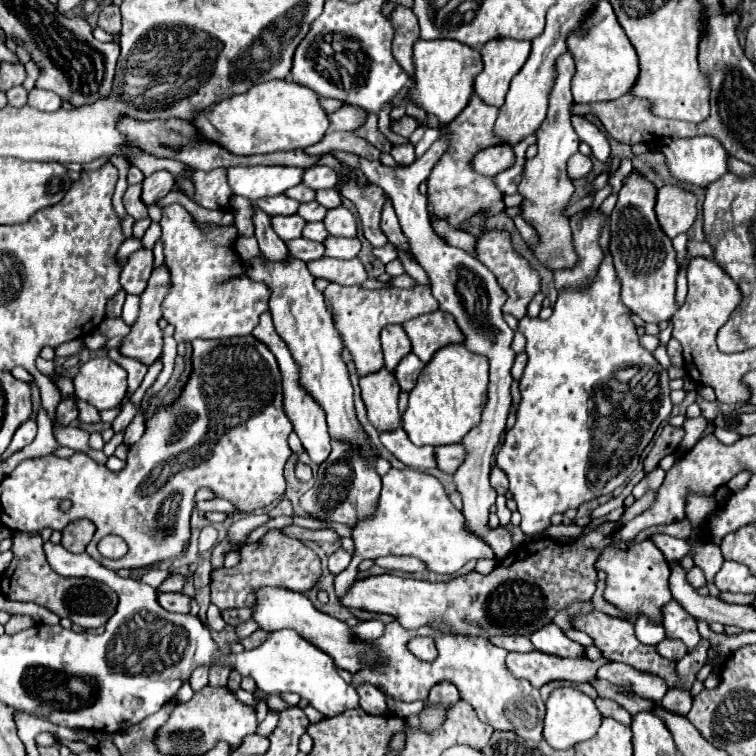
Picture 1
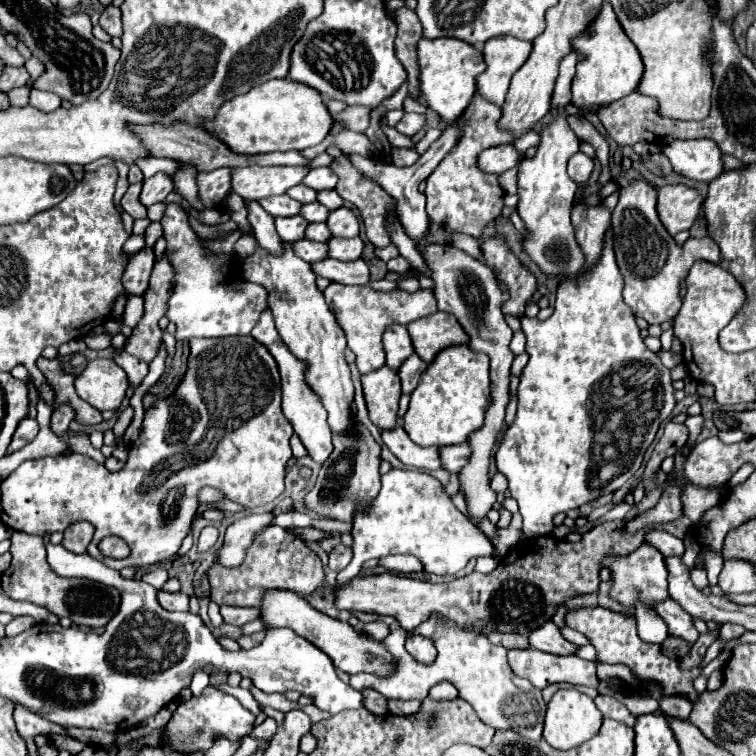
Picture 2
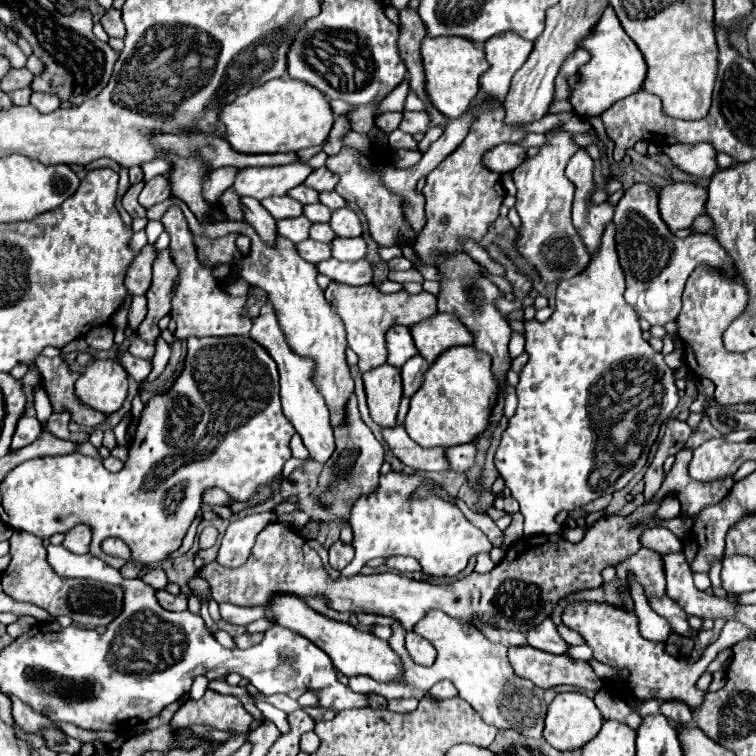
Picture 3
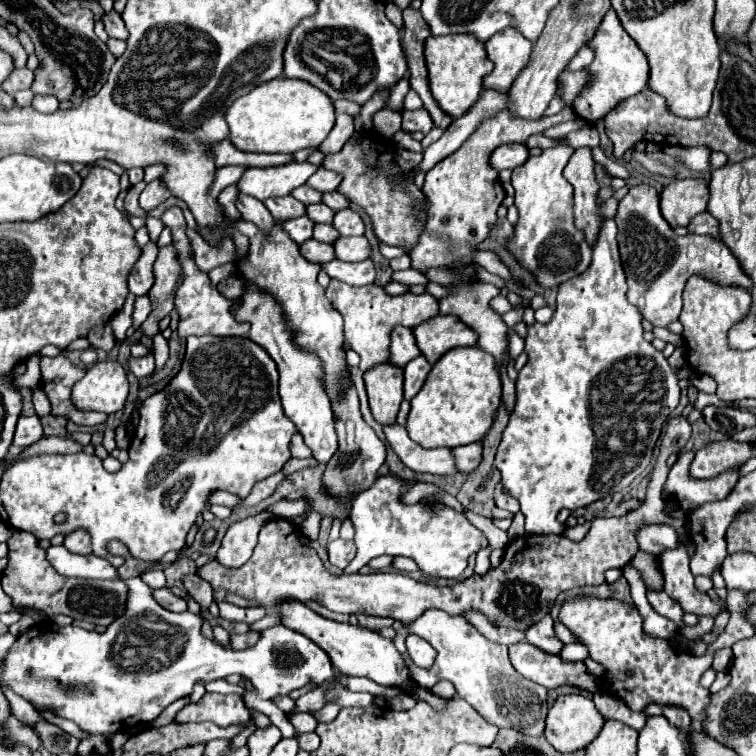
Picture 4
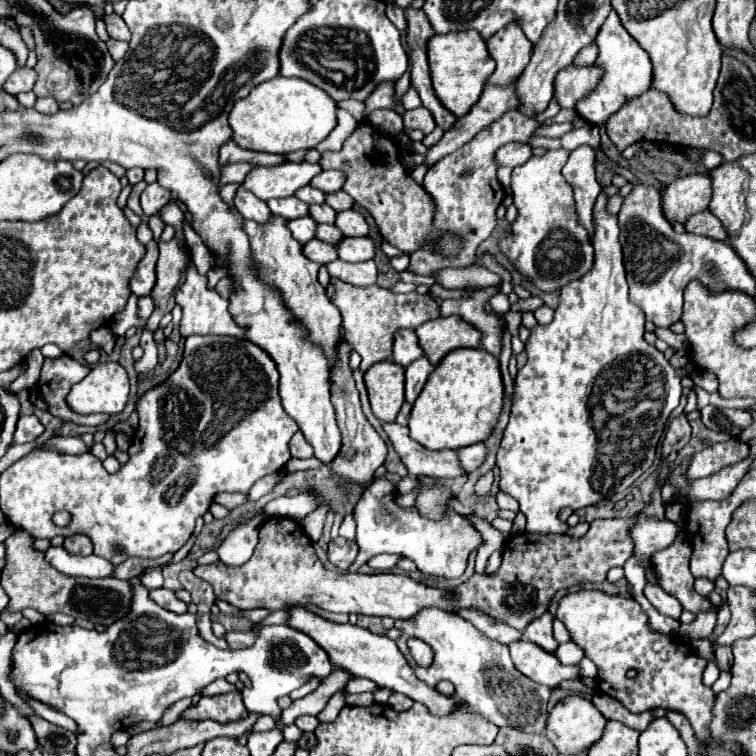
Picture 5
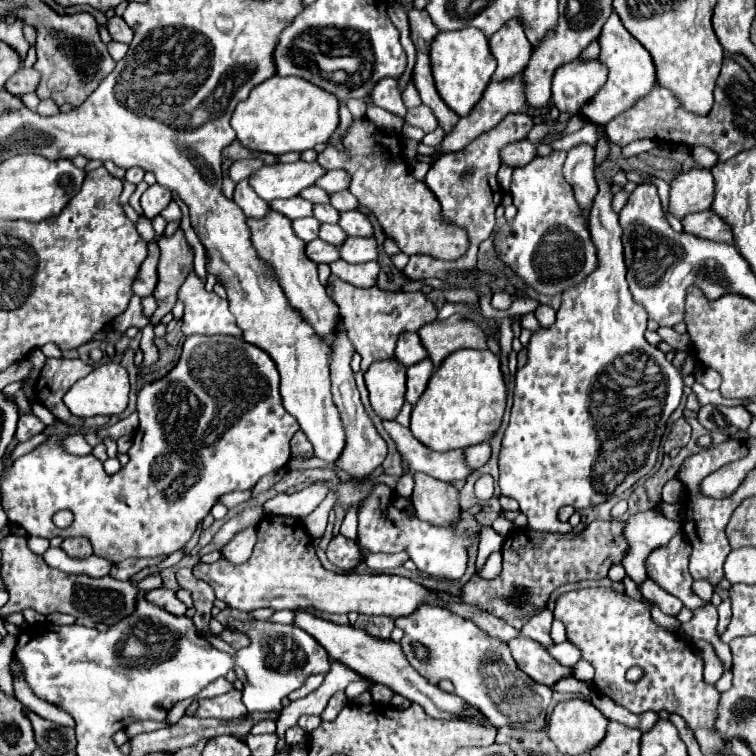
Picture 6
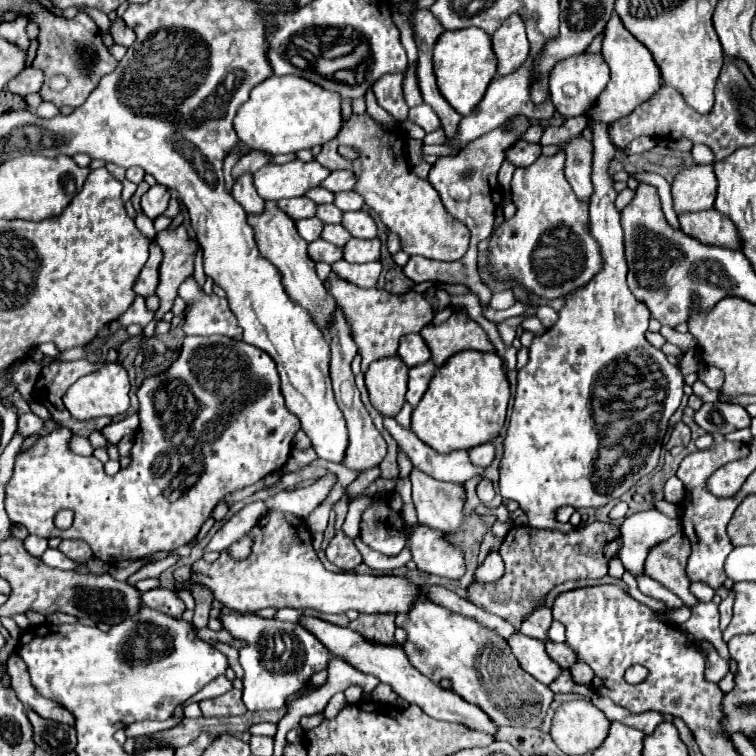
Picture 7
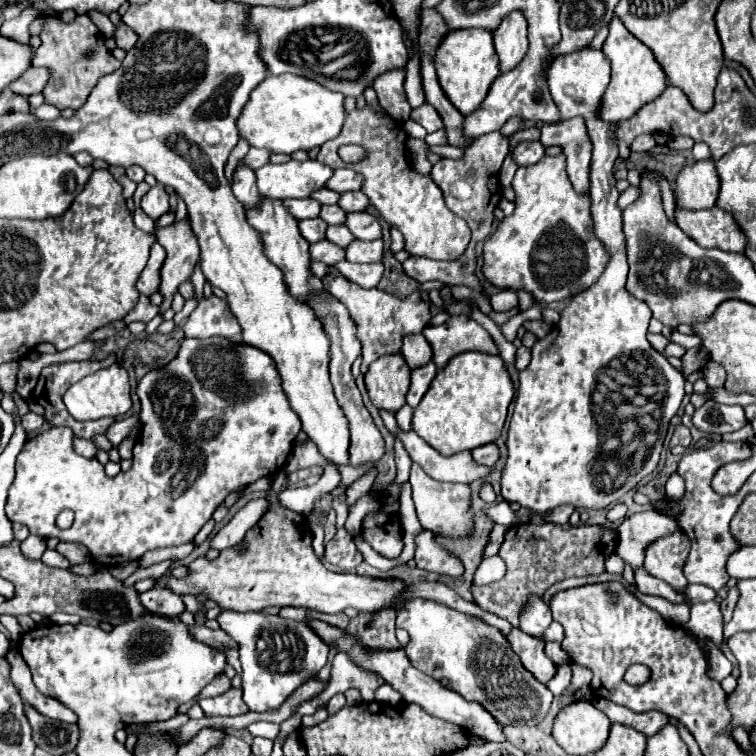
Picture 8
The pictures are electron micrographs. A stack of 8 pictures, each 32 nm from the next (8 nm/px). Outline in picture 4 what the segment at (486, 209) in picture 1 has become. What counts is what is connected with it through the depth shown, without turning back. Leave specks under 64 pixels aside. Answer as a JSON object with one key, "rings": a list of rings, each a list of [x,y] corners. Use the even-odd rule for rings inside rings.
{"rings":[[[565,108],[556,116],[540,118],[540,120],[524,120],[512,116],[512,112],[504,110],[496,114],[496,118],[482,124],[474,136],[468,138],[452,156],[444,158],[436,164],[424,180],[422,192],[428,198],[428,228],[424,236],[420,236],[418,246],[410,252],[412,268],[426,274],[430,268],[444,268],[452,264],[472,264],[474,248],[490,234],[496,224],[496,210],[502,204],[506,192],[498,180],[498,172],[490,164],[490,154],[508,142],[526,142],[532,134],[538,134],[554,124],[573,119],[572,108]]]}

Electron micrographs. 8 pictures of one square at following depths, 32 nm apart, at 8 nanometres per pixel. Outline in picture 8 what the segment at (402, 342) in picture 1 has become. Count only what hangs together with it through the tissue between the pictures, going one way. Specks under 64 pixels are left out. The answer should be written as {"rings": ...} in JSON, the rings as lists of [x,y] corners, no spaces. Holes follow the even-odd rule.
{"rings":[[[422,334],[404,336],[404,344],[400,350],[410,368],[420,368],[432,360],[432,348]]]}

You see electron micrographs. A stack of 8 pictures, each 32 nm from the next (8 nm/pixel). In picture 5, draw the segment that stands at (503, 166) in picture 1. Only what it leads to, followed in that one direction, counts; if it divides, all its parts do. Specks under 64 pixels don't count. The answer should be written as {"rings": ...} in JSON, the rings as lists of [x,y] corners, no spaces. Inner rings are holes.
{"rings":[[[512,142],[502,146],[496,152],[496,162],[498,166],[508,166],[508,168],[516,168],[520,164],[526,164],[532,156],[532,146],[528,142]]]}

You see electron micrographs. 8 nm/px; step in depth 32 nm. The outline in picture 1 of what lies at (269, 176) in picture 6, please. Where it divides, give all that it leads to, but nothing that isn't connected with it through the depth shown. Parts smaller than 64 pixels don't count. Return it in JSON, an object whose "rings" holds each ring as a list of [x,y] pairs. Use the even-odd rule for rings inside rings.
{"rings":[[[238,166],[228,168],[228,184],[234,194],[248,200],[284,194],[302,182],[304,168],[292,166]]]}

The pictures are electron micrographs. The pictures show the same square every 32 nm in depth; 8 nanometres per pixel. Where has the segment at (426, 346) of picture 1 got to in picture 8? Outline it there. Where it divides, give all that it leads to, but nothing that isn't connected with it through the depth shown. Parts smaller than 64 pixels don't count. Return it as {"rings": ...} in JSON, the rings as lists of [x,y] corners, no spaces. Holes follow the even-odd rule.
{"rings":[[[452,316],[440,326],[428,326],[422,332],[434,350],[434,364],[444,368],[454,356],[462,352],[486,352],[498,354],[498,346],[492,336],[470,316]]]}

